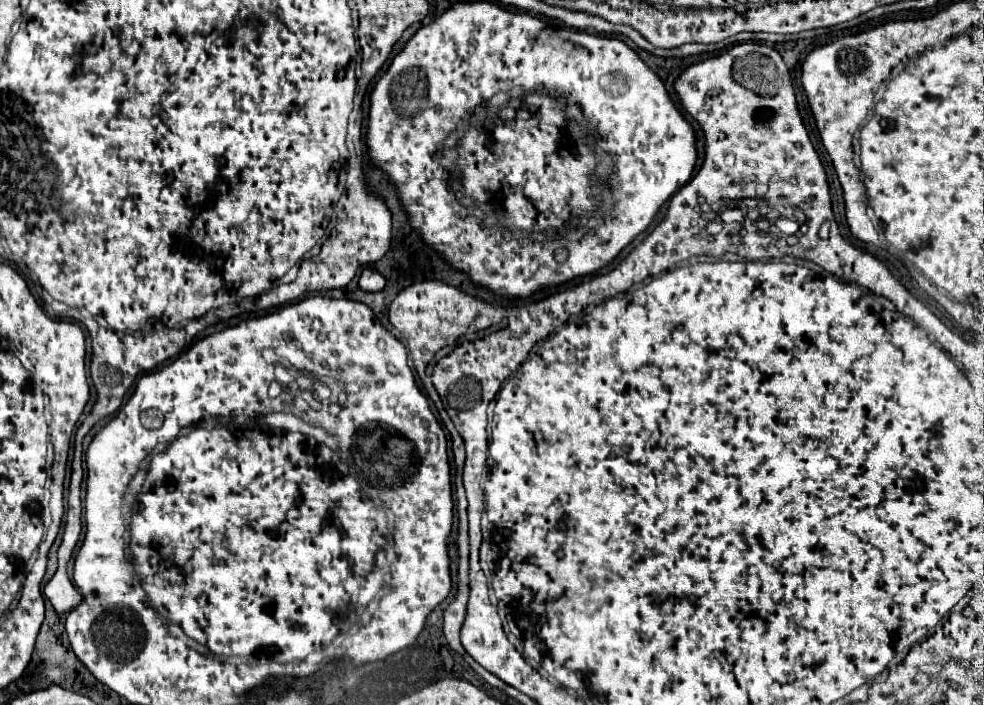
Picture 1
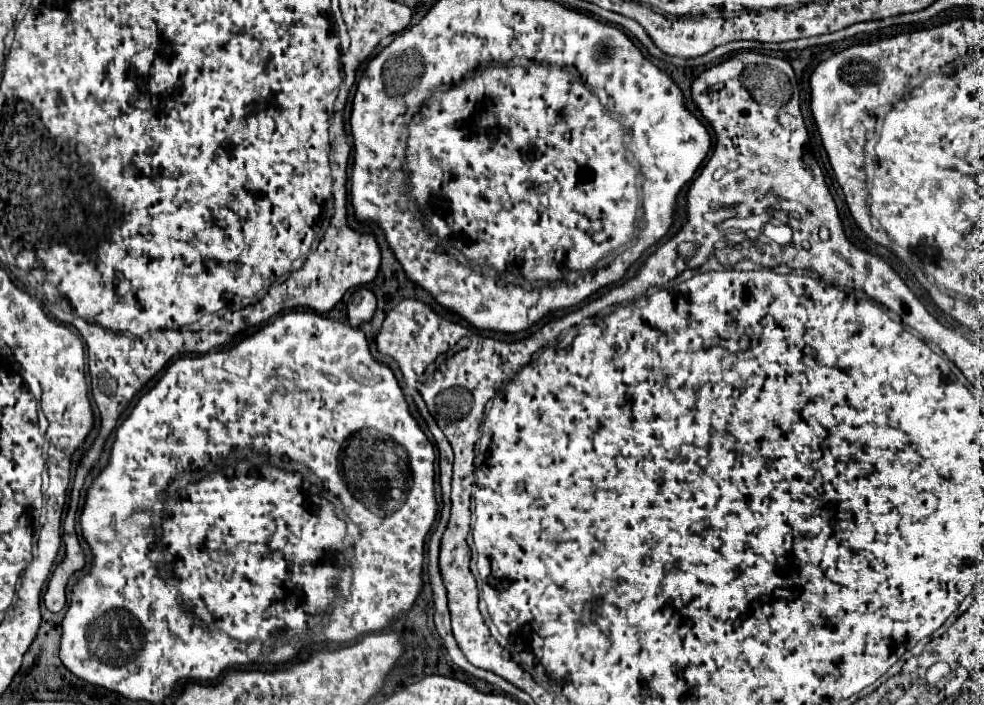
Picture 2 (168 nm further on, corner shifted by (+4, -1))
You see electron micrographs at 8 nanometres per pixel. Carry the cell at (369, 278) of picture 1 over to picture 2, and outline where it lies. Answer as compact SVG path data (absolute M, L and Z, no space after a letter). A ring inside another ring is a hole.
M359 288L353 292L349 304L347 304L347 320L351 326L361 326L365 322L371 322L375 314L375 294L367 288Z

